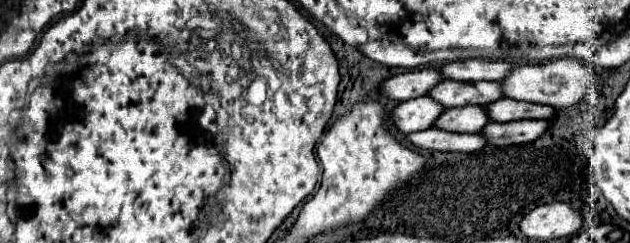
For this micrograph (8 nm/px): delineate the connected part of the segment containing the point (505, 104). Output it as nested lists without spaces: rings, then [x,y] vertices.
[[[500,98],[498,102],[492,102],[488,106],[490,106],[490,118],[494,122],[512,122],[512,120],[524,120],[524,118],[550,120],[556,114],[556,108],[552,106],[542,106],[542,104],[522,102],[512,98]]]

